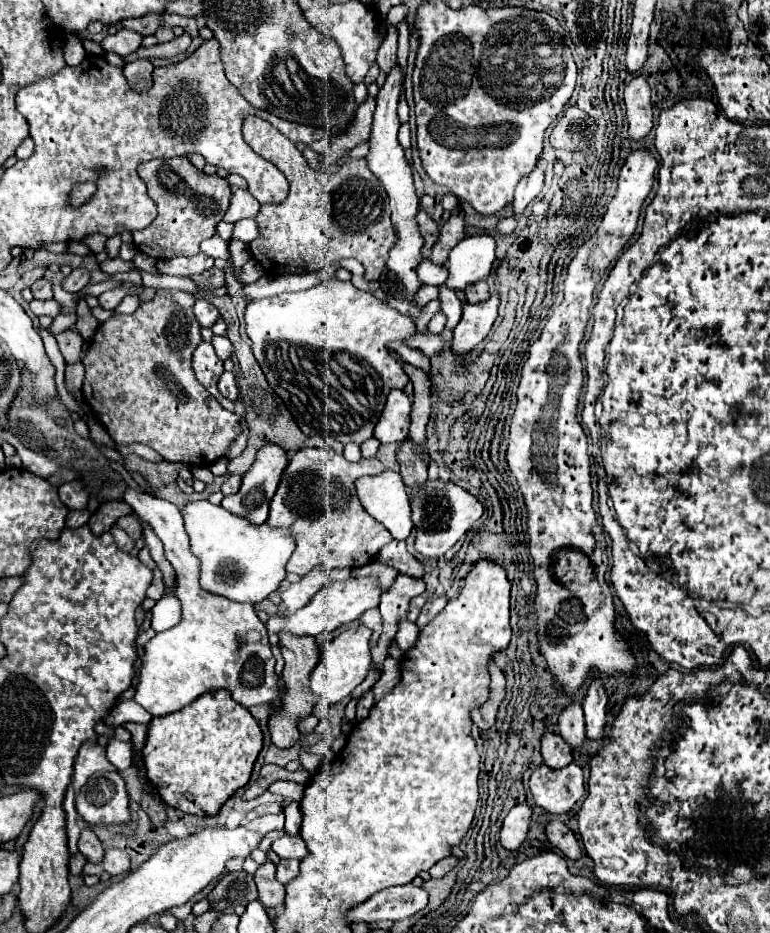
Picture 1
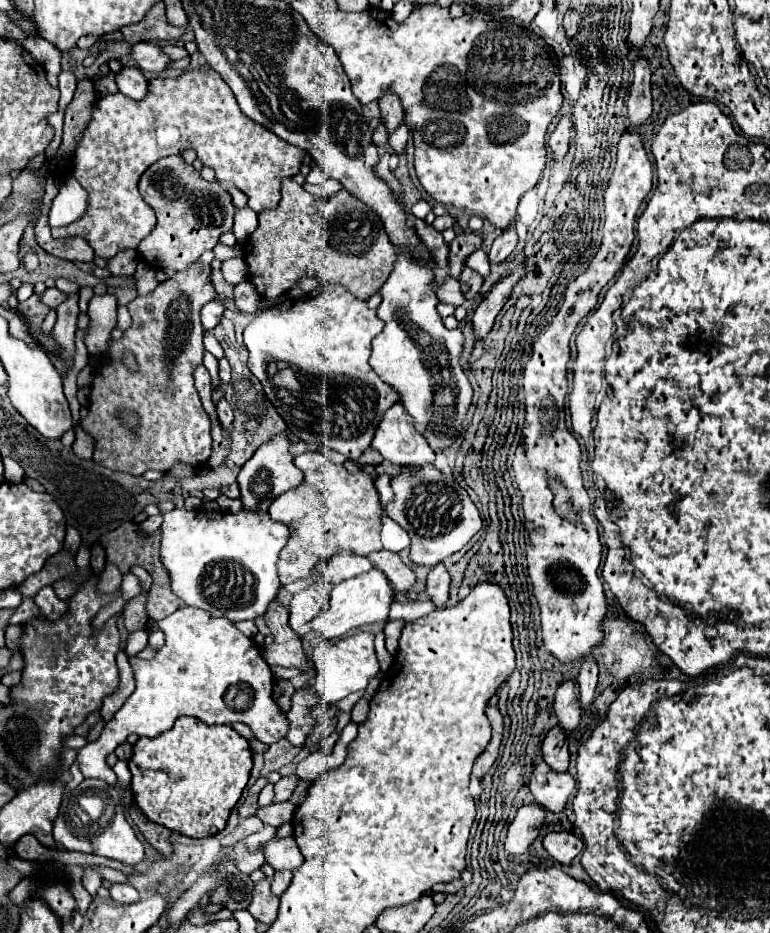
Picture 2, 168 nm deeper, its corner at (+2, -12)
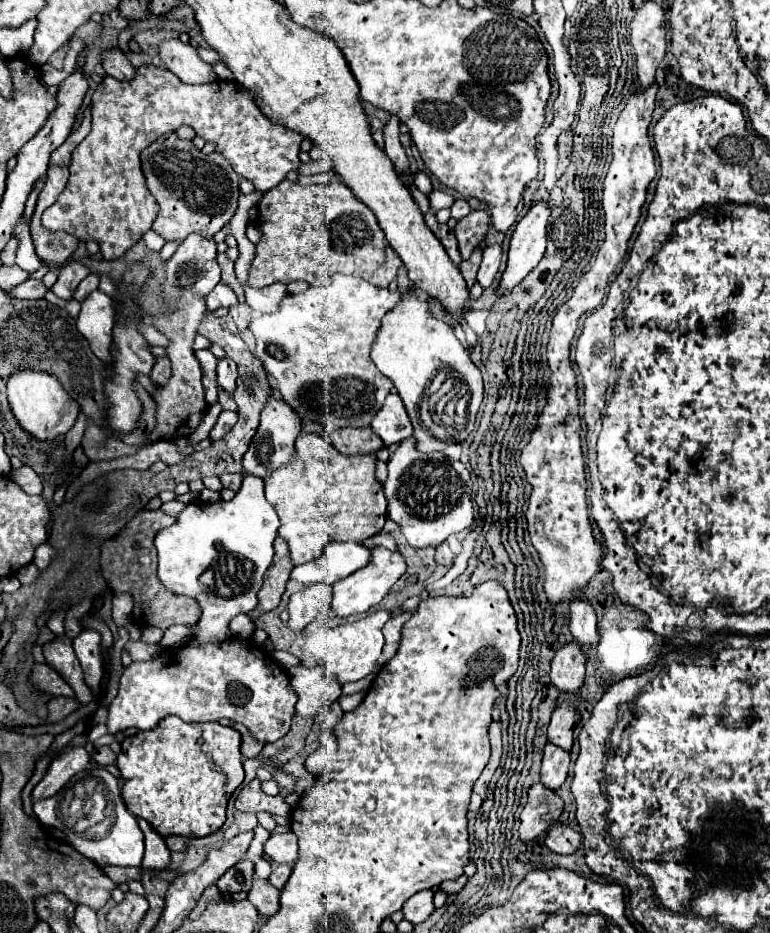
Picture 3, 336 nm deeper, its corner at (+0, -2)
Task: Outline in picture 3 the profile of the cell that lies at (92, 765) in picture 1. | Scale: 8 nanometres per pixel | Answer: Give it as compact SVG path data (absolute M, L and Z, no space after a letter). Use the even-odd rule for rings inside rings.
M238 637L226 641L208 641L208 643L198 643L194 639L192 643L172 647L160 653L160 657L154 657L150 661L132 661L124 669L118 695L108 707L106 727L108 733L114 735L128 727L150 731L166 715L178 715L184 721L220 721L228 717L236 723L246 725L256 739L264 743L272 743L288 733L290 721L294 717L294 705L296 705L296 693L290 687L286 671L278 663L268 661L266 653L260 651L254 643L250 641L246 643Z

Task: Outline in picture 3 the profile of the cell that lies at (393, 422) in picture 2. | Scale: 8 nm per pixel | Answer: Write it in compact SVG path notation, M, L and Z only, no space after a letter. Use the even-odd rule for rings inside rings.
M390 393L386 397L382 409L374 415L370 427L384 441L384 447L412 437L412 423L408 421L408 413L404 409L404 403L400 401L400 395Z

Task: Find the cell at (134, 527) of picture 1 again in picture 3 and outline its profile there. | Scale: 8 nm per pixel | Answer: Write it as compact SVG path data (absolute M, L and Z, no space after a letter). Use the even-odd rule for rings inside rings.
M142 509L140 513L136 513L132 517L132 521L128 521L128 525L124 525L122 531L118 531L118 535L114 535L112 539L106 539L100 547L102 557L102 575L106 579L106 583L110 585L110 589L114 593L132 593L134 595L134 611L132 611L132 619L136 625L142 623L150 623L156 625L160 629L168 629L170 625L176 623L184 623L184 625L194 625L200 619L200 607L192 597L186 595L176 595L172 591L168 591L158 575L156 575L156 549L154 549L154 537L160 529L172 525L176 519L166 515L162 509L156 511L148 511Z

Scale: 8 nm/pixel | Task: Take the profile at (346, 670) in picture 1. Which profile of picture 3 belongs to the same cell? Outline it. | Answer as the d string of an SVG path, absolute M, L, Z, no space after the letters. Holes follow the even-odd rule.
M376 611L370 613L354 623L346 623L346 625L338 625L334 629L330 627L322 627L318 629L310 641L308 647L312 651L312 655L320 661L320 665L340 683L348 683L348 681L358 681L364 679L366 675L370 675L372 671L378 669L378 659L382 655L382 647L384 647L384 635L382 635L382 627L384 623L390 619L388 611Z

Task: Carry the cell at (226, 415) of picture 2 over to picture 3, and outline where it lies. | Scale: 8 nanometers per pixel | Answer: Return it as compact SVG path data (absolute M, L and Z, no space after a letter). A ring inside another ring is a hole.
M222 411L220 417L218 417L218 423L214 425L214 429L210 431L210 439L216 441L216 439L222 439L236 423L236 413L234 411Z

